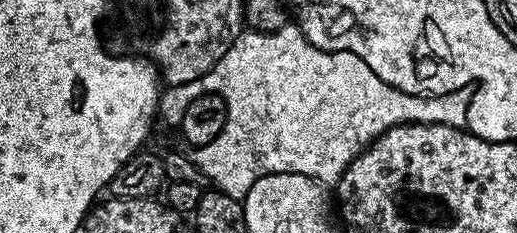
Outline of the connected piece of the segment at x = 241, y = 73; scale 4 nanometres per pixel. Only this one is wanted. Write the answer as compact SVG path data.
M292 22L284 24L276 32L241 31L240 36L234 38L234 42L226 50L226 54L222 54L222 58L204 75L204 78L205 85L210 86L212 93L219 93L224 97L225 108L228 113L225 116L225 125L222 126L221 133L212 142L200 147L193 147L190 155L192 161L202 170L205 181L209 185L215 186L219 191L230 194L230 198L238 201L243 201L244 196L250 190L250 186L254 186L254 182L258 182L258 178L269 176L275 172L297 172L303 176L312 177L319 184L334 186L342 178L342 174L348 169L350 162L354 162L356 156L359 156L365 148L372 145L379 136L383 136L385 132L389 132L399 124L445 124L451 128L464 128L468 122L468 111L470 110L473 93L471 87L466 87L441 96L406 94L402 90L382 82L382 78L378 78L378 74L374 74L374 70L370 70L370 66L366 66L366 62L362 62L362 58L358 58L358 54L327 52L318 46L314 46L304 37L304 31Z

